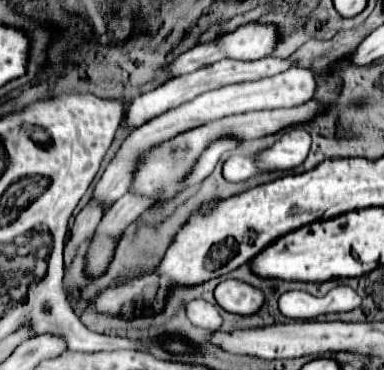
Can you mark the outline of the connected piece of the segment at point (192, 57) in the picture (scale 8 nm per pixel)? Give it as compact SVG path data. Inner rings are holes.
M248 23L248 25L242 25L238 27L234 33L230 35L222 35L214 41L208 41L208 43L200 43L196 45L194 49L182 53L172 65L168 65L168 75L170 77L180 77L180 75L186 75L186 73L192 73L204 65L210 65L214 61L220 61L220 59L240 59L240 61L256 61L256 59L264 59L270 55L270 51L274 49L276 45L276 27L274 25L256 25L256 23Z

